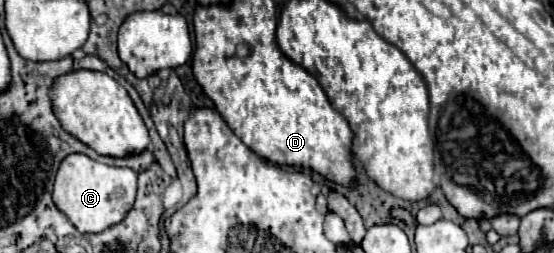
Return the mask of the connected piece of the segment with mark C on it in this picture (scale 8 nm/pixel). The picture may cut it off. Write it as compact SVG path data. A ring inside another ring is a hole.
M73 153L61 161L61 167L55 177L53 201L59 211L67 215L67 219L81 233L101 233L125 219L135 203L137 193L137 173L131 169L109 167L89 159L87 155Z

